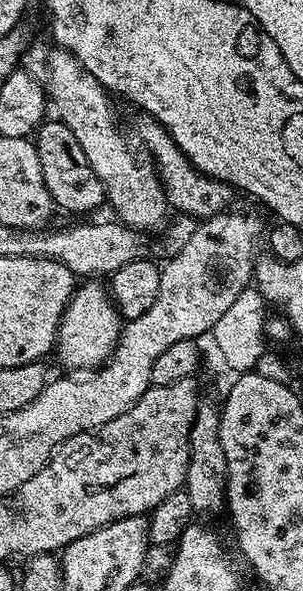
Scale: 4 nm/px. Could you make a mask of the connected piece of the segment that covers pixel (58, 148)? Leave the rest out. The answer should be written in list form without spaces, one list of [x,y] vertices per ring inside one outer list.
[[[60,120],[43,121],[36,131],[36,145],[40,156],[40,166],[44,172],[44,180],[48,192],[52,196],[55,207],[71,210],[78,214],[81,210],[94,210],[106,202],[106,189],[92,172],[92,164],[88,164],[88,156],[84,156],[84,148],[72,136],[69,128]]]

